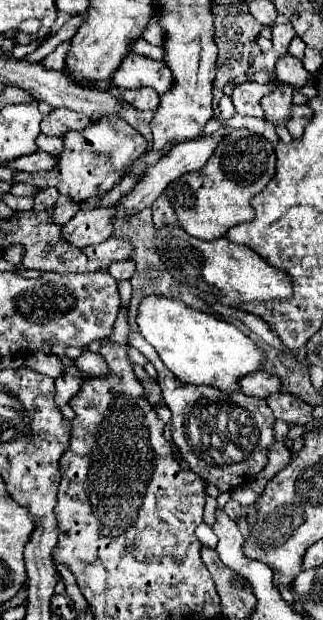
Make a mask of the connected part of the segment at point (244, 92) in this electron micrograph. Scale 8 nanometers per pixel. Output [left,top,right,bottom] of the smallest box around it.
[231,83,275,118]

